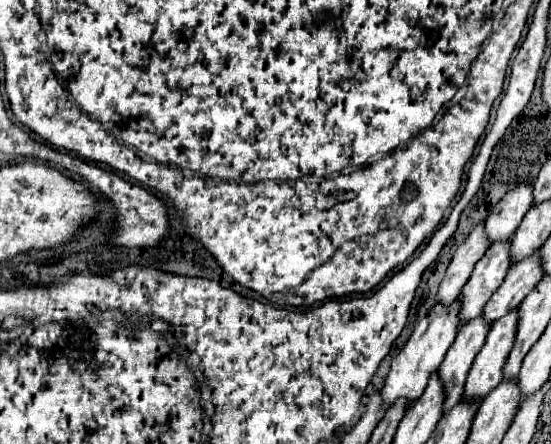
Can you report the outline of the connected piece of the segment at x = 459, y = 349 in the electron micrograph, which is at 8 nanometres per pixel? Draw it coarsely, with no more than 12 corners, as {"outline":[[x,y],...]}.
{"outline":[[483,316],[459,330],[439,366],[443,414],[463,394],[473,358],[489,332]]}

